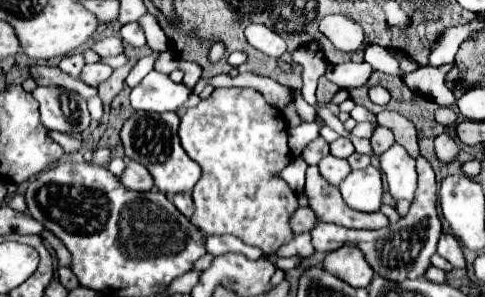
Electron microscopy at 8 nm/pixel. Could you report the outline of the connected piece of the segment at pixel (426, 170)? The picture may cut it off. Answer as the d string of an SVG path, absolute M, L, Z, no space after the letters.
M425 157L417 159L417 173L419 173L419 187L415 191L415 199L405 217L397 223L389 223L385 229L345 229L333 223L319 221L313 235L313 247L317 251L335 251L343 245L355 245L363 251L369 265L375 269L377 275L385 277L387 281L405 281L413 277L425 275L425 269L431 267L431 255L437 249L437 241L441 235L441 221L437 215L437 181L435 173Z

